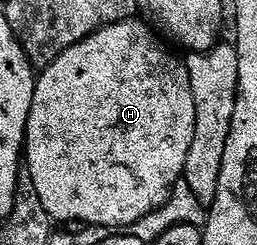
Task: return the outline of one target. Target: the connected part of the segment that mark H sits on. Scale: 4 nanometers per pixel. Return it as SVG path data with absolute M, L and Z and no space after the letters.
M137 17L124 19L121 23L112 23L94 35L88 35L83 41L71 45L71 49L64 51L50 67L44 68L36 76L37 88L33 94L29 124L25 130L23 159L27 164L27 174L35 185L35 193L39 193L39 201L43 201L43 209L47 209L50 220L58 224L61 222L61 225L127 229L169 200L173 184L184 176L187 153L191 153L191 141L195 137L195 97L191 97L191 81L184 62L180 58L176 59L164 45L166 46L148 22Z

